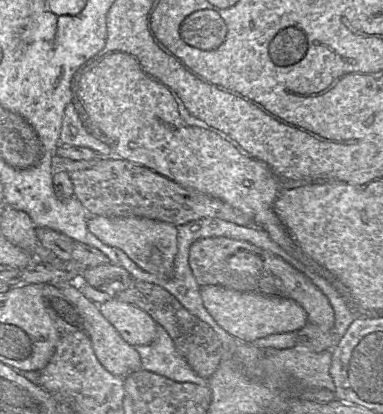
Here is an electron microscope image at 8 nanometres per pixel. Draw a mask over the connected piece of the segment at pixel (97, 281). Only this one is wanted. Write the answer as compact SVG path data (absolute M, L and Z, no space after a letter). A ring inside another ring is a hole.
M111 264L86 268L82 276L89 285L111 297L126 290L133 281L137 281L123 267Z

